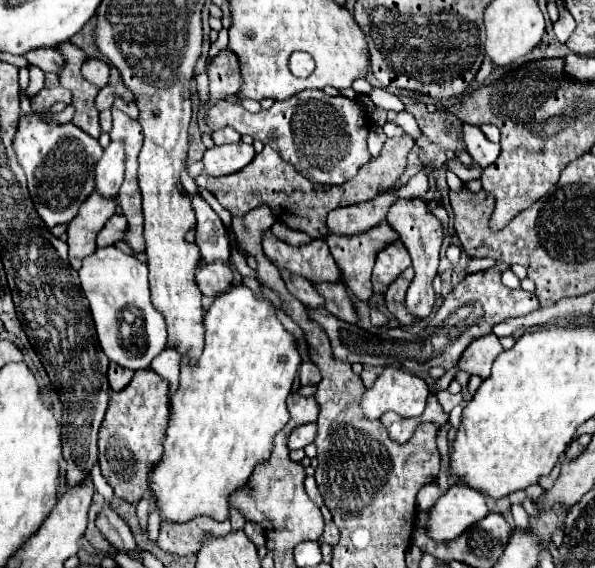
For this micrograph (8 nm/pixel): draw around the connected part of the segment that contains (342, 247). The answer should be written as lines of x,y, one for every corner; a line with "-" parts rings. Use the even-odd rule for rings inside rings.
384,221
380,227
372,227
372,231
364,233
364,235
326,235
324,241
330,245
332,257
338,263
340,271
344,273
344,281
350,287
350,291
362,299
368,301
372,297
372,283
370,283
370,275
372,275
372,267
376,261
378,251
382,251
386,245
390,245
396,239
396,231
392,231
392,227
388,227
388,223

